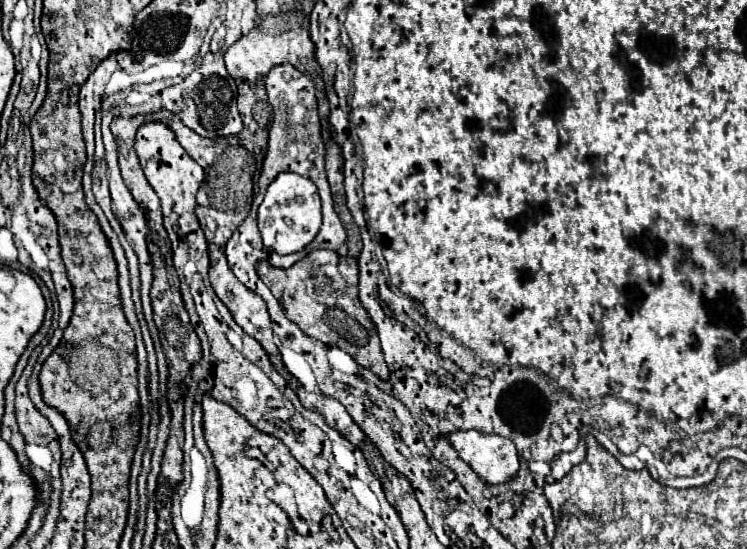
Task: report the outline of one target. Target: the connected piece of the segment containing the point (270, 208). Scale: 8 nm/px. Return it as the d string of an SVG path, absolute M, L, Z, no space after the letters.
M294 172L278 174L268 186L262 204L258 206L258 230L262 234L264 246L278 254L298 252L306 244L310 244L310 240L314 240L320 226L322 226L320 196L314 182Z

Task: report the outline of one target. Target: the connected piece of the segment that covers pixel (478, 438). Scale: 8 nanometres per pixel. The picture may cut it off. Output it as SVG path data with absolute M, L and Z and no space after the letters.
M456 430L448 436L458 456L488 484L508 482L518 472L518 454L512 440L478 430Z

